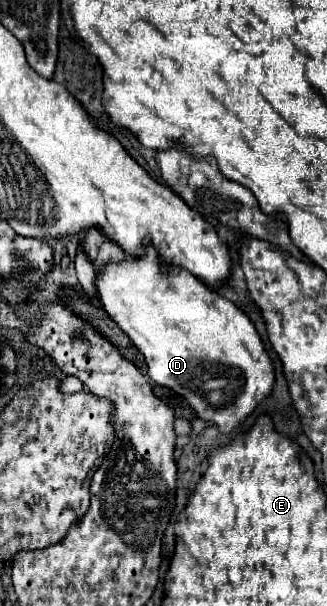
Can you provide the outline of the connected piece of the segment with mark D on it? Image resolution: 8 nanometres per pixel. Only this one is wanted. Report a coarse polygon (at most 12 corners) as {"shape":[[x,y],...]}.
{"shape":[[143,258],[97,292],[221,434],[275,386],[253,322],[199,278]]}

